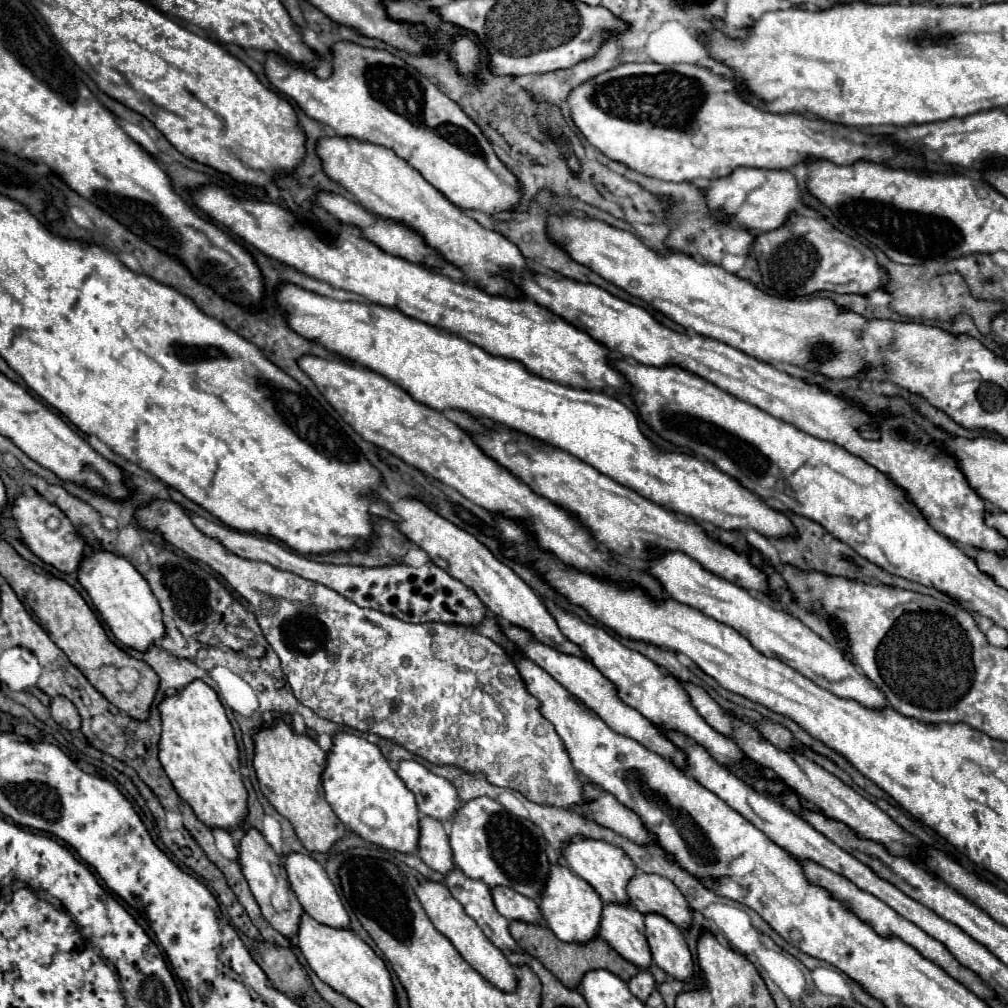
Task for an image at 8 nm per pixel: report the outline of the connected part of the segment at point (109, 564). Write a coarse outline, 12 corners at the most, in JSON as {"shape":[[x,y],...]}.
{"shape":[[89,548],[81,586],[135,650],[165,628],[147,580],[119,554]]}

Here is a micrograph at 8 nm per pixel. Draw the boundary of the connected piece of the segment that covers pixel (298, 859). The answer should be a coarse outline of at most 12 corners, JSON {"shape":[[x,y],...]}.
{"shape":[[307,854],[283,856],[289,886],[321,924],[347,928],[349,916]]}

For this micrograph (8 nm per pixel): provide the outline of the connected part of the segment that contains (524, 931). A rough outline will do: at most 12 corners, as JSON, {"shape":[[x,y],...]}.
{"shape":[[509,922],[521,950],[567,988],[605,968],[621,980],[639,972],[601,936],[561,942],[545,924]]}

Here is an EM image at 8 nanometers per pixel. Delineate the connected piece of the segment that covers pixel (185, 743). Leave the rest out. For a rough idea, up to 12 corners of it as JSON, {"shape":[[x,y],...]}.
{"shape":[[201,680],[165,696],[159,762],[203,824],[247,812],[233,726]]}

